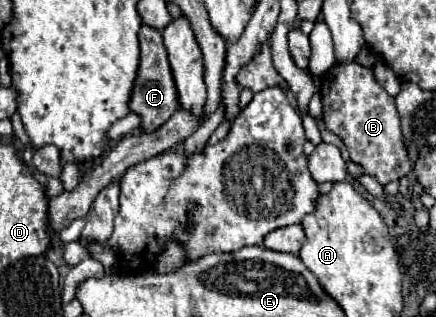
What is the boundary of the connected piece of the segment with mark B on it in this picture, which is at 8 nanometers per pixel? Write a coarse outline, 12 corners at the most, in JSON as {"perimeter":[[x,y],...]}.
{"perimeter":[[368,67],[320,79],[324,125],[386,185],[412,163],[400,117]]}

